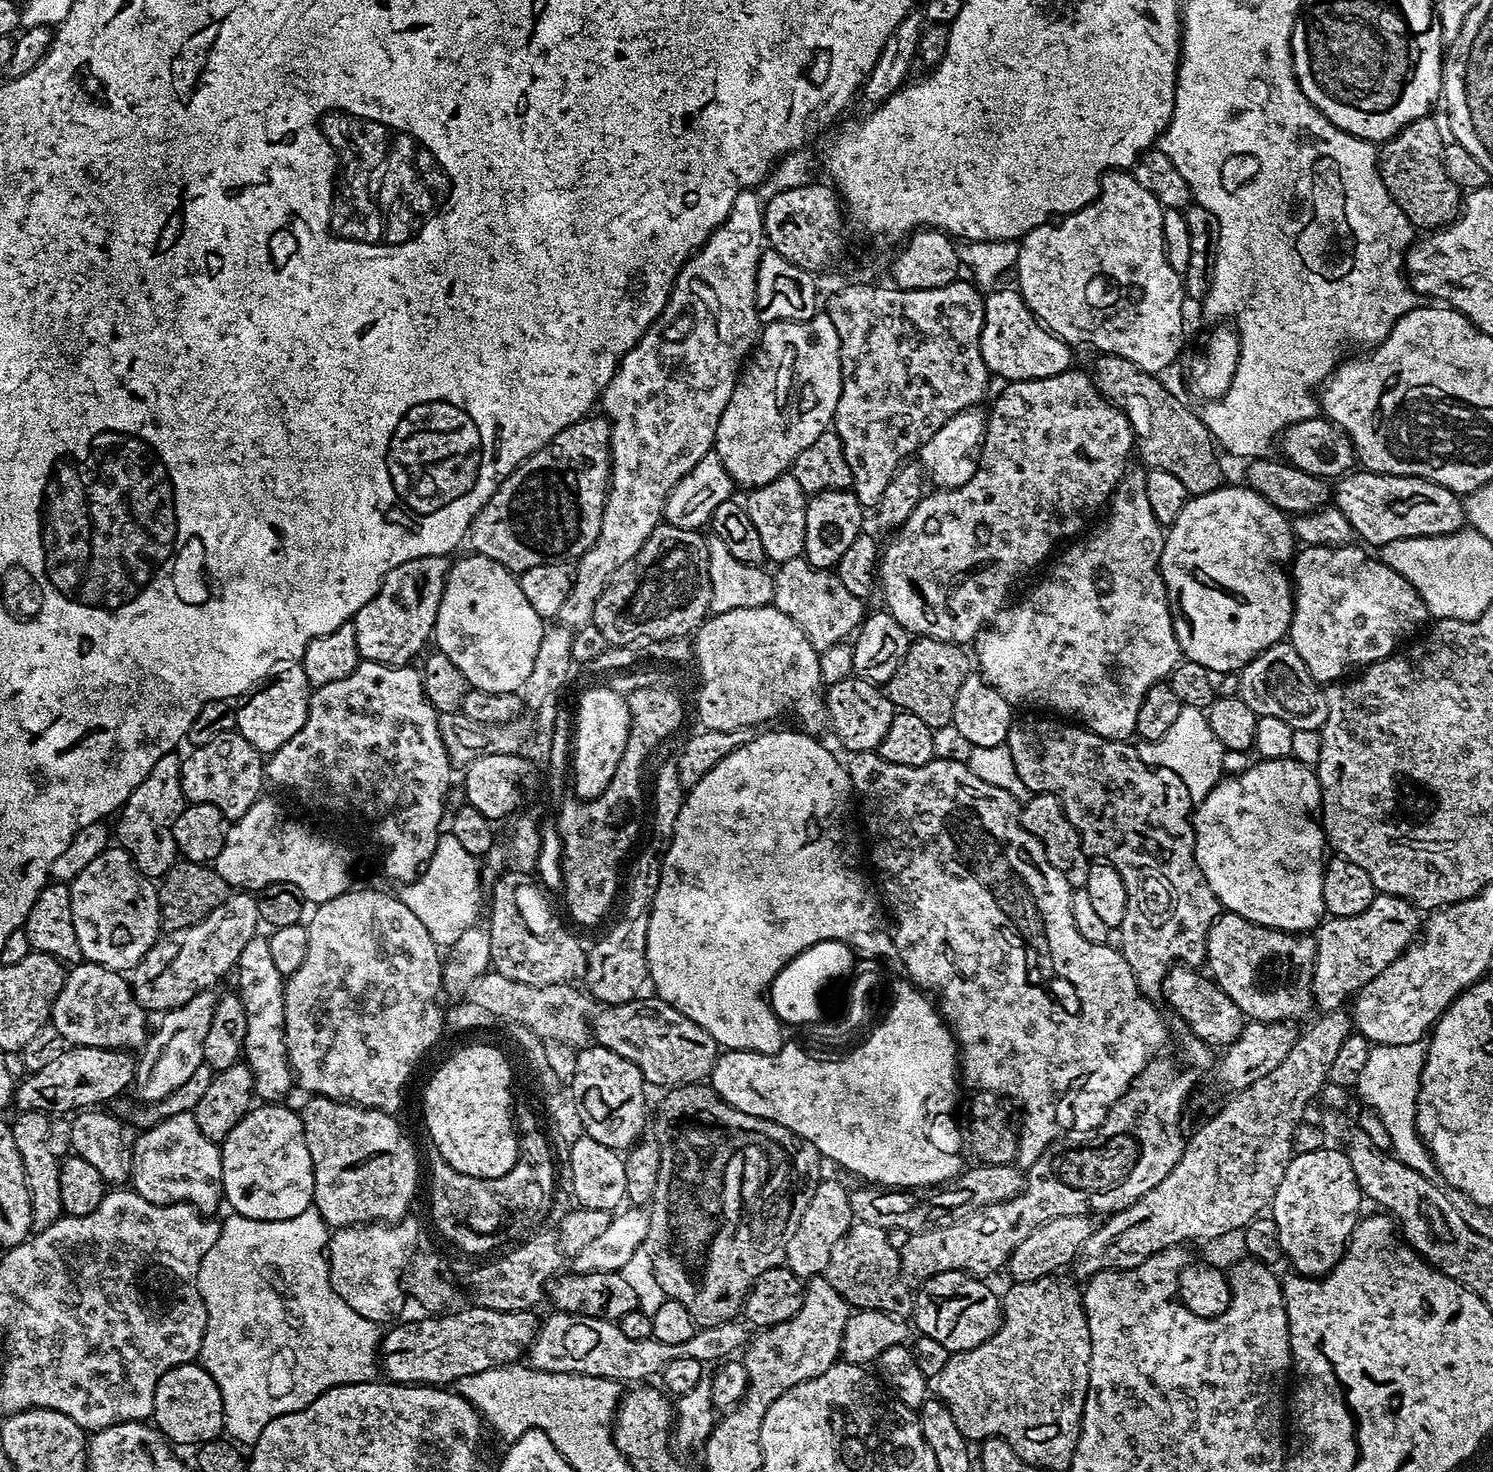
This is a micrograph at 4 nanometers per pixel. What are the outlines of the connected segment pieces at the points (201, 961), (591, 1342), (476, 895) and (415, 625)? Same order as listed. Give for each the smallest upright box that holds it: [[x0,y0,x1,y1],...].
[[130,890,262,1014],[526,1310,749,1384],[399,834,482,946],[354,556,449,666]]

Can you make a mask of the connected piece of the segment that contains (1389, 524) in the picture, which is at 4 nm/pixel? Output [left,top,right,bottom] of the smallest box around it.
[1334,470,1465,546]

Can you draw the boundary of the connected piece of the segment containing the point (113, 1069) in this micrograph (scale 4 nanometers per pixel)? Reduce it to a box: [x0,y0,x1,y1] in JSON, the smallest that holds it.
[14,1046,137,1114]

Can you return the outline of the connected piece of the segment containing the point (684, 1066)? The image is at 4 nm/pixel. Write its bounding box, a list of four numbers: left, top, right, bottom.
[590,998,718,1090]

